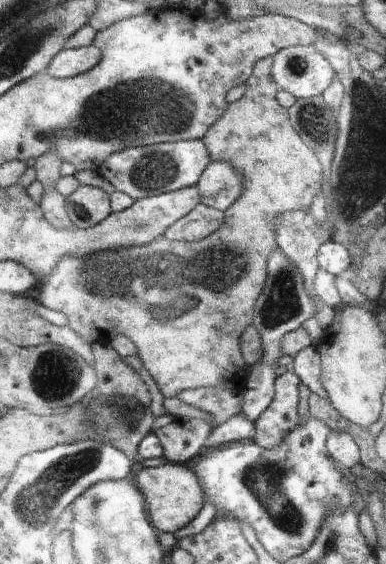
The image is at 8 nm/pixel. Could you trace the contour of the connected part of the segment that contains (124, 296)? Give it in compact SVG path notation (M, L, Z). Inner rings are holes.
M272 56L264 57L255 63L251 77L243 84L246 94L229 104L223 119L219 119L202 139L212 161L229 163L243 179L243 191L239 193L235 203L224 211L225 223L215 233L194 242L180 242L167 239L165 235L159 235L155 241L143 247L73 255L73 259L71 255L65 255L57 265L57 271L53 271L53 275L47 279L47 283L39 291L37 303L43 303L49 309L57 309L65 313L69 327L77 331L87 343L93 343L93 341L110 343L111 339L119 333L129 337L137 347L137 353L141 353L139 359L143 367L157 381L165 398L171 398L173 393L181 389L217 387L221 383L225 389L231 389L233 392L242 391L247 379L247 365L241 357L239 335L253 319L255 302L261 295L267 279L269 253L277 249L277 234L273 221L283 211L303 209L309 212L313 199L322 193L321 163L305 147L305 143L293 129L287 113L288 109L277 101L279 87L271 77L271 65L273 65ZM187 267L191 267L189 273L193 271L195 277L187 279L189 277ZM169 271L171 275L175 275L173 283L169 283L171 279L165 279L165 273L169 275Z

